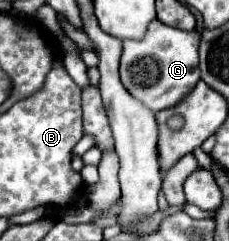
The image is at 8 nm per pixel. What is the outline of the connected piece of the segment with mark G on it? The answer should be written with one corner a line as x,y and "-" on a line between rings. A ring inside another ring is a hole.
152,20
142,40
122,42
120,80
124,88
128,88
128,92
140,102
144,102
152,112
176,106
200,80
198,44
200,44
200,34
196,30
186,32
180,28
172,28
160,20

